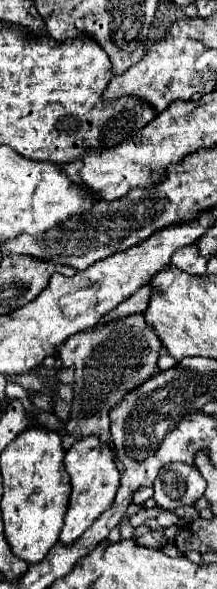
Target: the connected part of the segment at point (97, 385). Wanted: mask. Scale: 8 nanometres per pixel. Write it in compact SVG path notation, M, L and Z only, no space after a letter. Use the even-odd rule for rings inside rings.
M137 313L109 323L107 327L77 333L57 351L63 359L63 367L73 365L77 369L73 387L73 415L65 423L65 431L77 435L77 439L99 435L101 441L109 441L109 409L115 407L127 391L139 387L157 371L161 341L145 325L143 313Z

